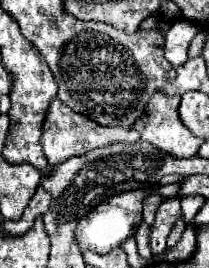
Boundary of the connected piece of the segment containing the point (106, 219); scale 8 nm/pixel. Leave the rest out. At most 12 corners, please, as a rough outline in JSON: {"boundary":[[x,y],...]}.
{"boundary":[[183,182],[116,194],[80,218],[82,250],[110,252],[132,238],[150,194]]}

